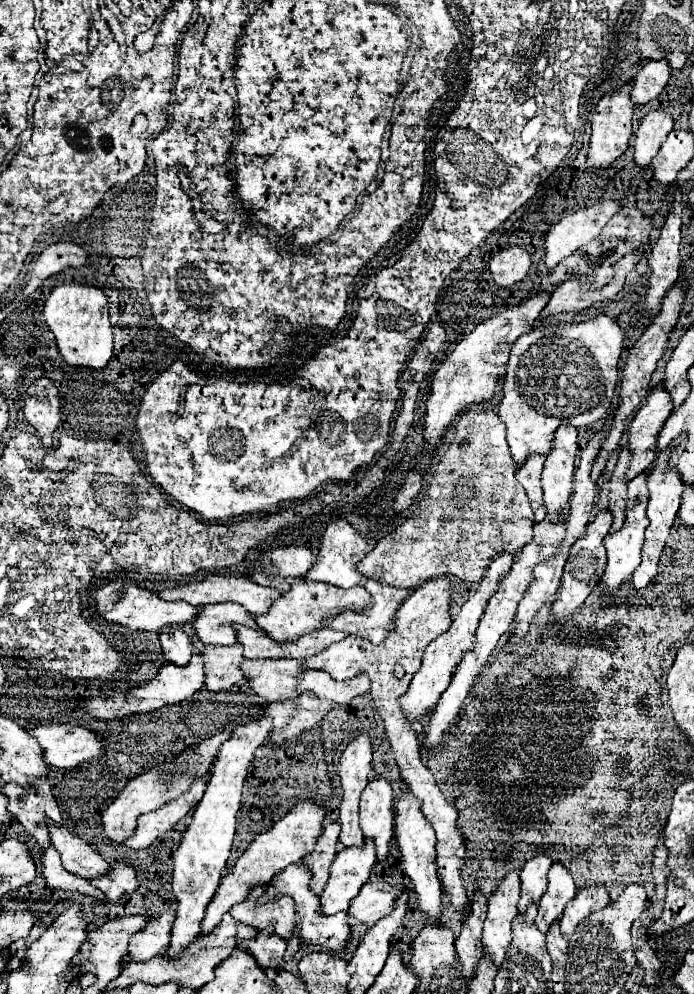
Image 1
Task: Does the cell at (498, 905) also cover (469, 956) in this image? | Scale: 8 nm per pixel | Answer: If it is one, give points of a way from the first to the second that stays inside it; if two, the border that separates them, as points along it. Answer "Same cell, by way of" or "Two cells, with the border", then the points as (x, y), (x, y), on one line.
Two cells, with the border (484, 955), (482, 937), (483, 926), (486, 920), (486, 913), (488, 910), (488, 899)

